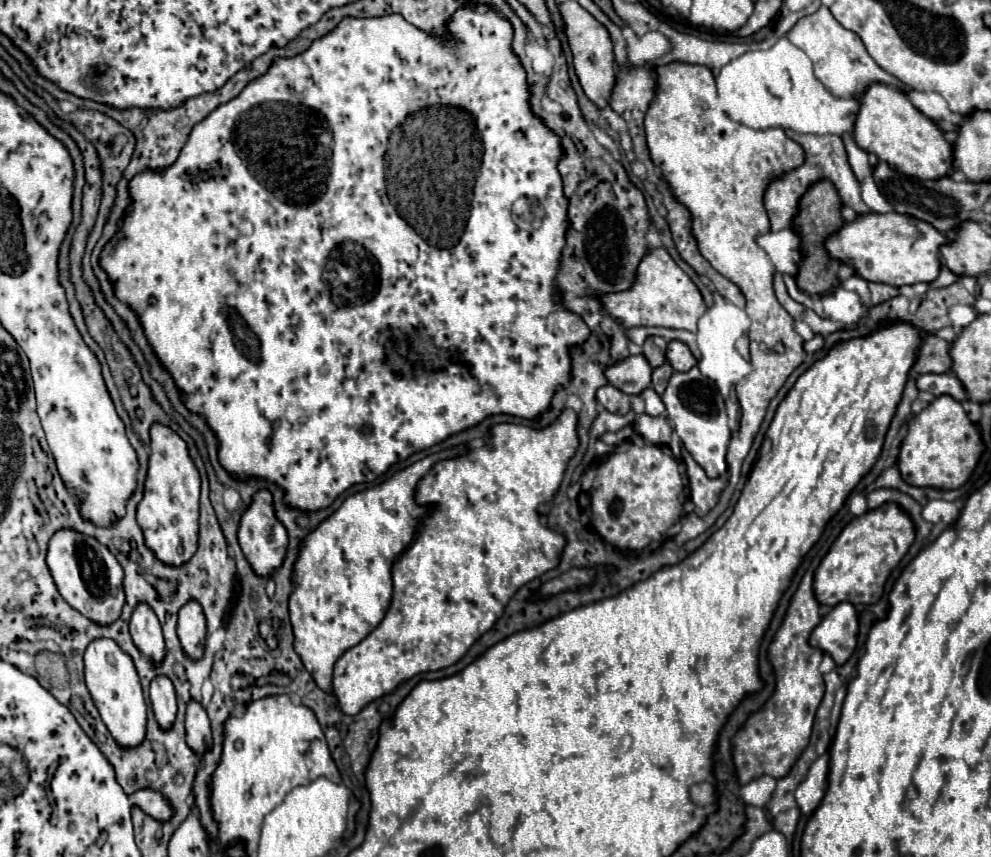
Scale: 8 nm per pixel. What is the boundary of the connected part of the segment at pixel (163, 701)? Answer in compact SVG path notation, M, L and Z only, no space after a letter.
M156 677L150 685L150 701L158 725L168 731L176 719L176 691L170 679Z

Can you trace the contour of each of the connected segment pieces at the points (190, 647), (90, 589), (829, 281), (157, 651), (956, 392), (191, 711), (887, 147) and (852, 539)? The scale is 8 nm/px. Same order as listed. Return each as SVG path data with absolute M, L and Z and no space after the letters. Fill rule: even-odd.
M186 603L178 613L178 637L190 659L202 659L206 641L206 619L198 603Z
M58 531L50 539L46 561L54 583L68 605L72 605L76 611L80 611L84 617L98 625L110 625L120 617L124 607L124 573L118 559L108 551L108 547L76 531Z
M822 179L818 183L814 183L808 193L802 197L800 201L800 211L794 219L794 231L800 231L800 237L804 239L802 241L802 249L804 249L804 261L800 263L800 273L798 273L798 287L802 291L808 291L812 295L828 295L830 291L834 291L840 281L838 281L838 267L840 267L840 261L838 259L832 259L824 247L824 239L828 239L830 235L834 235L840 227L842 227L842 215L840 215L840 207L842 207L842 201L838 197L838 191L836 187L828 181L828 179ZM810 213L810 217L806 215ZM810 285L810 287L806 287Z
M140 603L134 609L134 615L130 619L130 635L140 653L146 655L154 665L160 665L164 661L166 645L162 629L154 611L146 603Z
M926 373L926 375L920 375L916 379L916 387L920 391L928 391L928 393L932 393L936 397L940 397L940 395L952 395L958 401L966 401L968 399L968 395L966 395L960 379L954 373L940 373L940 375Z
M192 701L186 709L186 743L196 755L202 755L212 747L208 715L204 707L196 701Z
M882 83L870 85L860 99L854 141L864 151L886 161L892 169L910 177L942 179L954 171L954 147L946 141L944 131L922 115L902 91Z
M884 503L876 509L866 511L862 517L852 519L814 573L816 599L822 605L832 607L842 601L854 605L878 603L884 593L884 583L888 575L908 553L914 537L914 521L898 503Z

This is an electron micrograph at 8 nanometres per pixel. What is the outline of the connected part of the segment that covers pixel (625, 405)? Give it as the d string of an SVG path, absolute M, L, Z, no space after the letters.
M604 385L600 387L600 391L596 393L598 403L608 409L610 413L618 413L618 415L626 415L630 411L630 397L626 393L622 393L620 389L616 389L614 385Z

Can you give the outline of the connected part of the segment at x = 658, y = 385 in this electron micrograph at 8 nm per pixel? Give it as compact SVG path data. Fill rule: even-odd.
M664 363L664 365L660 365L660 367L654 369L654 373L652 373L652 389L654 389L658 395L664 393L664 389L666 389L668 379L670 379L672 373L674 373L674 369L672 369L670 363Z

